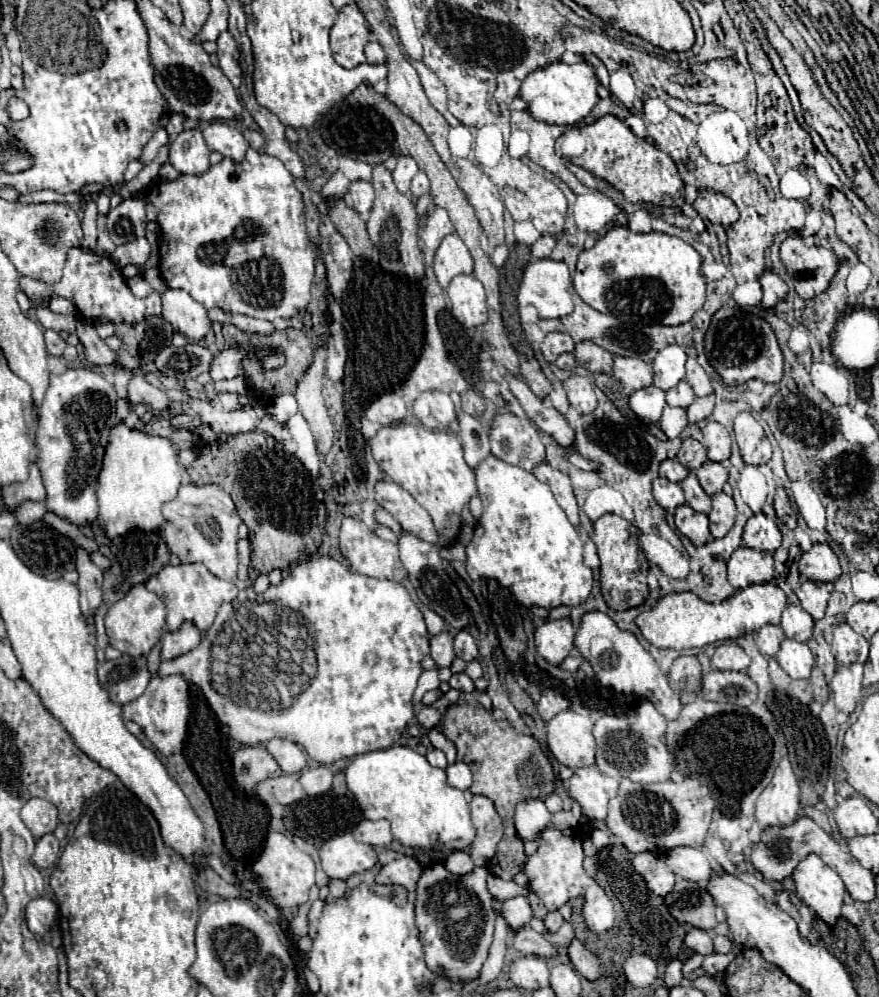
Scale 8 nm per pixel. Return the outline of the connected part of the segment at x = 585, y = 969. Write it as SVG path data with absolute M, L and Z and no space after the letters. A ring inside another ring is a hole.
M573 939L567 951L569 951L571 963L575 965L577 973L579 973L583 979L587 979L587 981L597 981L597 979L603 975L603 973L601 973L601 967L599 967L599 959L597 959L591 951L587 951L579 939Z

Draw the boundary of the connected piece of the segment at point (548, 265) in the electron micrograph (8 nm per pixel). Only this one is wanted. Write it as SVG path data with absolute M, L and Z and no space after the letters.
M539 259L527 265L525 273L523 273L523 281L519 287L519 295L517 301L519 305L533 305L539 313L541 319L555 319L555 317L565 317L573 311L573 299L569 293L569 285L571 285L571 277L569 277L569 269L563 261L553 261L553 259Z

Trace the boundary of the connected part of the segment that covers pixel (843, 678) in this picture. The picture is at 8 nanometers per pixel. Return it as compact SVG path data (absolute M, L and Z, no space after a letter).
M853 663L853 665L843 665L837 667L837 675L829 683L833 691L833 701L839 711L843 713L853 713L857 707L857 701L861 699L861 681L863 681L863 665Z

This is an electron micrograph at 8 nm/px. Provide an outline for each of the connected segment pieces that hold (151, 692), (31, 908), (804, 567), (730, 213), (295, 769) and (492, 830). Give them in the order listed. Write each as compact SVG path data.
M169 675L165 679L153 677L145 693L123 707L123 717L135 721L151 745L165 757L183 749L183 741L187 737L187 727L191 719L191 687L189 681L181 675Z
M37 897L27 905L27 925L29 931L37 933L37 935L45 935L55 921L55 911L57 905L51 899L45 897Z
M817 543L811 547L811 551L801 555L799 573L809 581L835 581L841 577L841 567L833 549Z
M699 189L693 207L701 217L707 217L711 223L721 223L723 227L729 227L739 219L735 203L721 193L709 193L705 189Z
M271 739L265 743L267 751L275 757L283 773L299 773L307 765L307 757L299 745L285 739Z
M475 795L469 805L473 827L477 829L475 843L471 845L471 859L475 865L485 865L495 855L497 843L503 837L503 823L489 797Z

